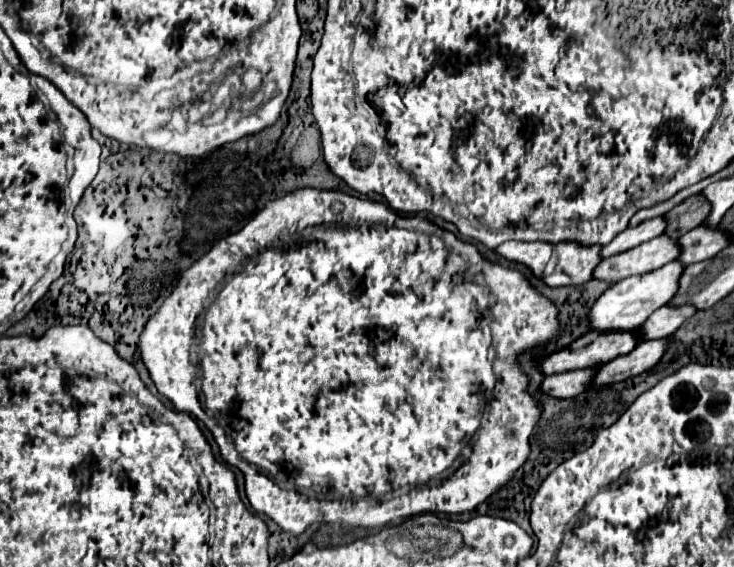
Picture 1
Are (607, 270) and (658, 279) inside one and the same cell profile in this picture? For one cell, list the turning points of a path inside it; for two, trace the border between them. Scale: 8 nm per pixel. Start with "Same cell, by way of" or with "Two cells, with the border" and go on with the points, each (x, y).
Two cells, with the border (613, 283), (620, 282), (628, 277), (636, 277), (639, 274), (648, 274), (673, 260), (678, 260)

